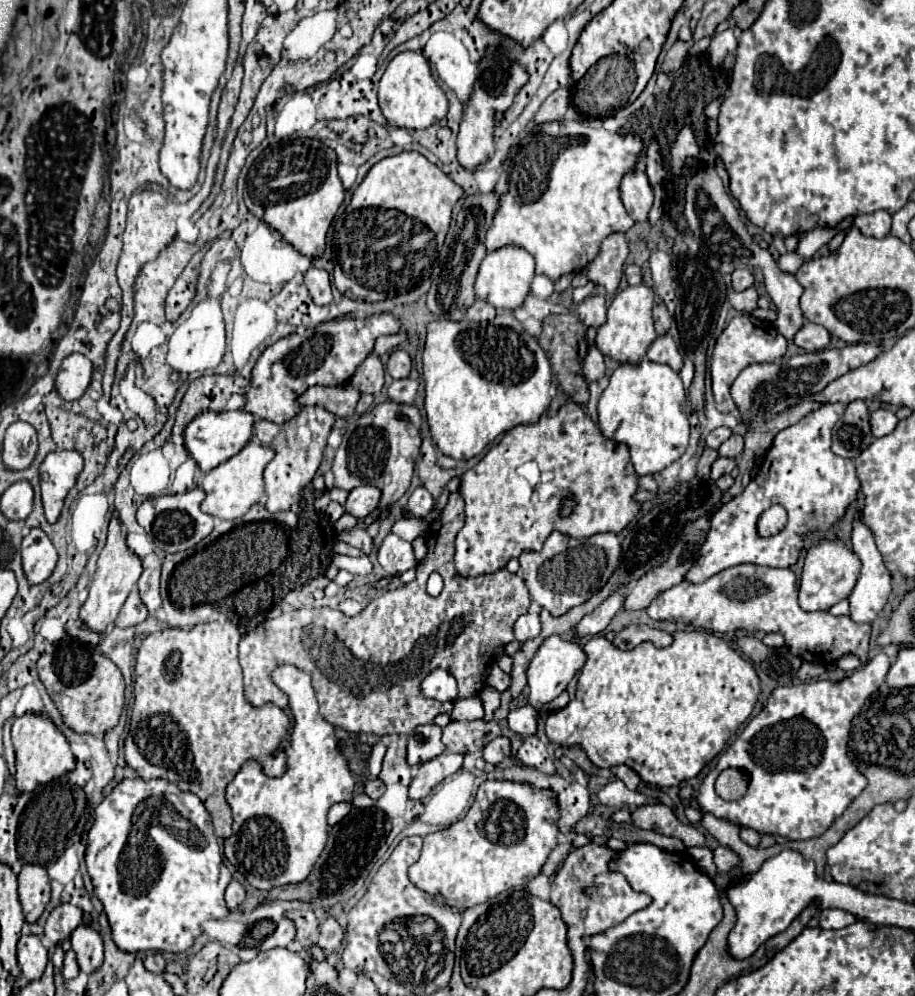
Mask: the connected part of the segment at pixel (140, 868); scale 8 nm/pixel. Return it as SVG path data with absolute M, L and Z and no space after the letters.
M122 780L104 800L102 804L96 808L96 820L88 832L90 836L90 844L86 848L86 866L88 866L88 874L92 876L92 884L96 890L96 896L100 898L100 902L104 904L110 928L112 928L112 938L118 944L120 950L124 952L138 952L138 950L156 950L156 952L182 952L188 950L194 942L194 938L200 934L200 926L206 920L218 920L218 918L226 918L228 916L228 908L224 904L224 890L230 884L232 876L228 872L228 868L222 868L222 852L218 846L218 840L214 836L214 828L212 828L212 820L210 814L206 812L204 804L200 802L198 796L190 794L190 792L182 792L174 782L168 780Z

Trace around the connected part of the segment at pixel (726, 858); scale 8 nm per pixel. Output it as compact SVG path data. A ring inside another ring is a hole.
M718 846L718 848L714 850L714 862L716 862L716 866L718 866L720 872L728 872L728 870L732 870L734 866L740 864L740 856L738 856L734 850L726 848L726 846Z

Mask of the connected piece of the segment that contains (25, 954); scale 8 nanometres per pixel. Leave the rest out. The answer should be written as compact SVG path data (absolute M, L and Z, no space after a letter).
M28 934L28 936L20 936L18 942L18 966L22 970L22 974L28 980L36 980L44 974L48 962L48 950L42 944L40 936Z

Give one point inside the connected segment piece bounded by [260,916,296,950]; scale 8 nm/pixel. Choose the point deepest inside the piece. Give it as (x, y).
(286, 930)

